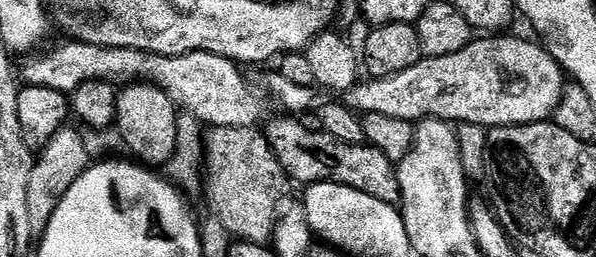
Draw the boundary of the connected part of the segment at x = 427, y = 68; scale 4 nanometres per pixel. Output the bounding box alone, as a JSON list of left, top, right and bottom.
[346,36,565,128]

